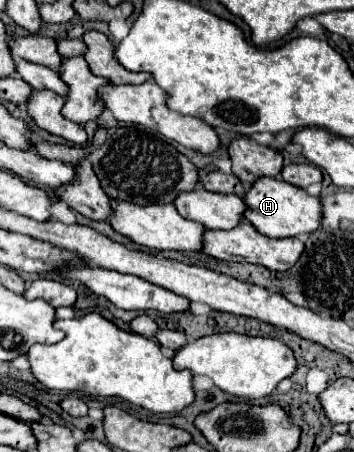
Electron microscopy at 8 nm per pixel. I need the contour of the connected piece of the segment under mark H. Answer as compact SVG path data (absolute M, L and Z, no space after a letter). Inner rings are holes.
M260 178L246 192L244 202L248 206L246 220L252 222L262 234L270 238L294 238L300 234L312 234L322 226L322 202L318 196L310 196L306 190L296 188L280 178Z

